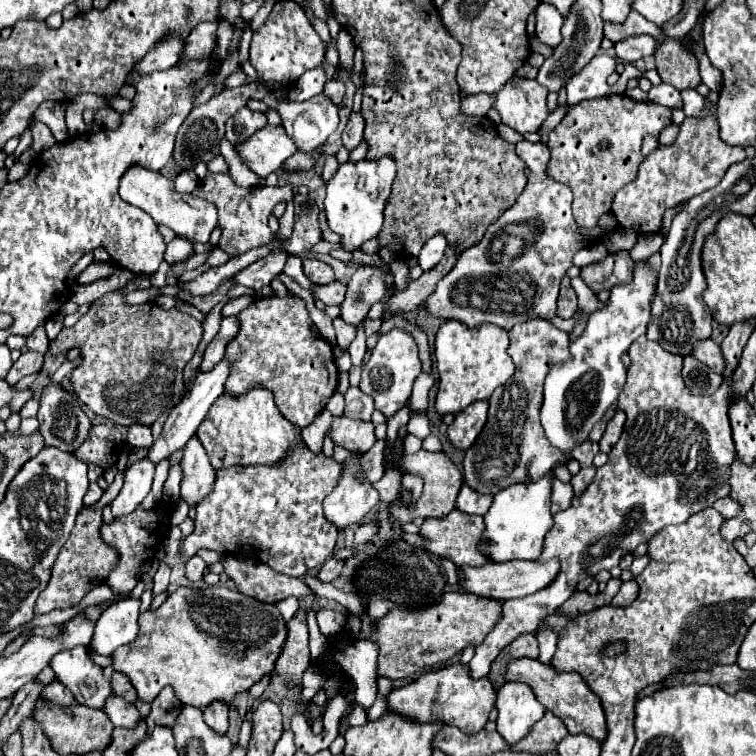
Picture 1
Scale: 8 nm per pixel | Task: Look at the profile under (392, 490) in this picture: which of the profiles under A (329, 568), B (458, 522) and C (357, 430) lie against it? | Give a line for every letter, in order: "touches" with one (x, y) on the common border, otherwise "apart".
A: apart
B: apart
C: apart

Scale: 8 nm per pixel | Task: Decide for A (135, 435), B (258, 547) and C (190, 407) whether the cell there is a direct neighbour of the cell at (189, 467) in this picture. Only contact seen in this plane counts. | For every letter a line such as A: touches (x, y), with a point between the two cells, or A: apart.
A: apart
B: touches (210, 490)
C: touches (188, 440)

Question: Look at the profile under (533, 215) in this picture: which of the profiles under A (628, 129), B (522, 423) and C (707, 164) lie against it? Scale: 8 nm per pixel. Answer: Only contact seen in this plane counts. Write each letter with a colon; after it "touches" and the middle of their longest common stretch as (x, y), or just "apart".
A: touches (571, 192)
B: touches (528, 320)
C: touches (615, 217)

